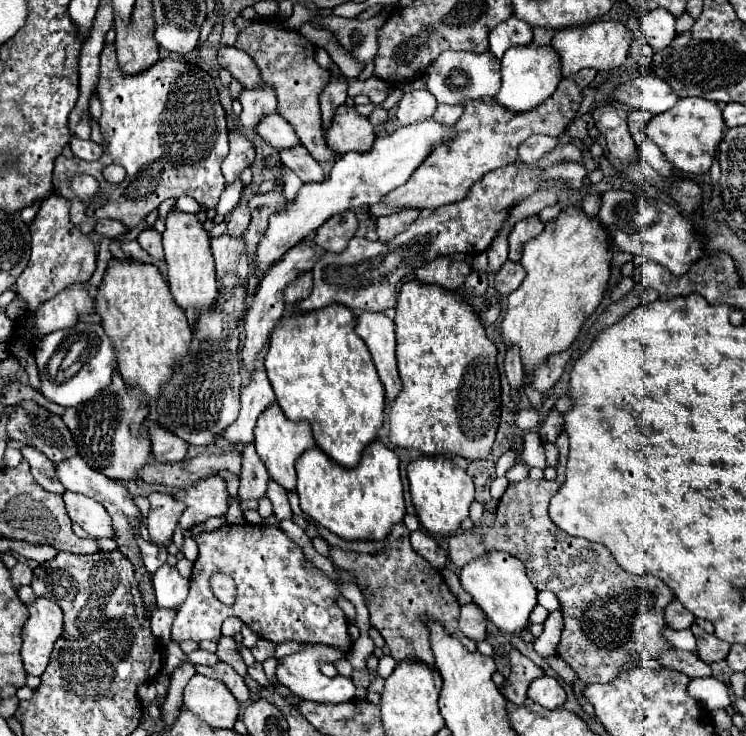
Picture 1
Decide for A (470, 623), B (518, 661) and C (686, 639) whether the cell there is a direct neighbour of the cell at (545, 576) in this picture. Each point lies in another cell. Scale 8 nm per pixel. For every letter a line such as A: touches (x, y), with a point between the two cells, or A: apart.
A: apart
B: apart
C: touches (664, 637)

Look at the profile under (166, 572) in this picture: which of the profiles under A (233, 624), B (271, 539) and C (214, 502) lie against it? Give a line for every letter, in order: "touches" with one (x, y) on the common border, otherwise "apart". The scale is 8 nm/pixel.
A: apart
B: touches (186, 596)
C: apart

